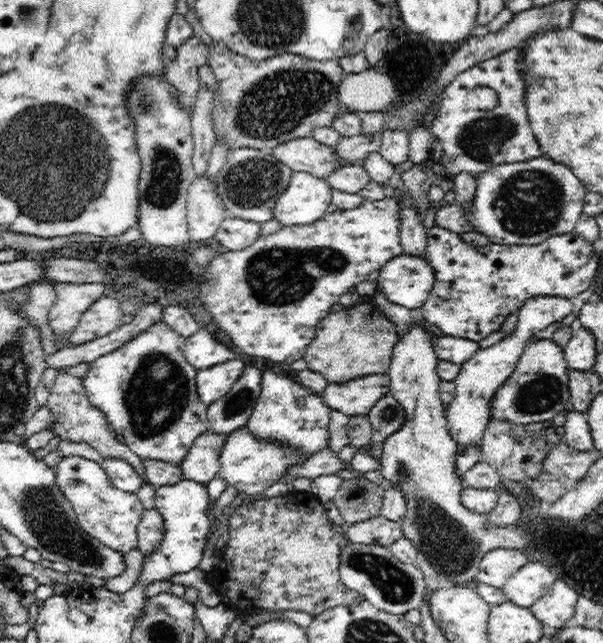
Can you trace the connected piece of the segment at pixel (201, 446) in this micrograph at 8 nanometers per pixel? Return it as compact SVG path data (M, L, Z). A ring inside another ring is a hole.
M211 430L200 434L179 464L183 478L205 485L217 478L220 470L219 456L227 436L228 434L216 434Z

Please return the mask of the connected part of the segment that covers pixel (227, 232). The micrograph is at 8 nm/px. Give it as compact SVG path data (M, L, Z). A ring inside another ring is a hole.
M225 218L214 236L227 251L238 251L252 246L262 233L262 226L258 222L243 218Z

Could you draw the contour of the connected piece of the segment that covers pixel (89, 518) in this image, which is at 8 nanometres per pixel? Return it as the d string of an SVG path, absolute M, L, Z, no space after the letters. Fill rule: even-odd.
M66 456L54 467L56 485L72 503L80 528L104 545L126 554L137 547L137 526L144 514L137 493L116 488L99 463L80 456Z

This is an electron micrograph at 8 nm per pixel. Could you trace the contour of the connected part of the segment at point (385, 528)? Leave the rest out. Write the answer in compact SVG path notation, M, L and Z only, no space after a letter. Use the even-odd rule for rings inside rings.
M381 514L353 525L346 525L350 542L360 544L376 543L389 547L396 540L404 538L399 521L384 518Z

